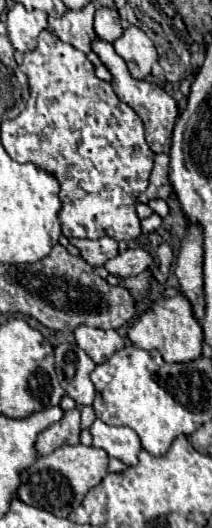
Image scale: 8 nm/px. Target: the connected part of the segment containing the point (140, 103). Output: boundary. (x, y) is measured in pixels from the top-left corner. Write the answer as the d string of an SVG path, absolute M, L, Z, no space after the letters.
M94 36L92 40L92 50L100 56L100 60L108 66L108 70L112 72L112 88L114 92L120 96L120 100L124 100L128 106L134 108L134 112L142 118L144 122L144 128L146 128L146 140L148 140L148 146L154 150L154 152L170 152L170 144L172 144L172 130L174 130L174 122L176 122L176 116L178 116L178 108L176 108L176 100L160 86L156 84L150 84L146 80L136 80L130 76L124 60L114 52L112 44L102 40L100 36Z

